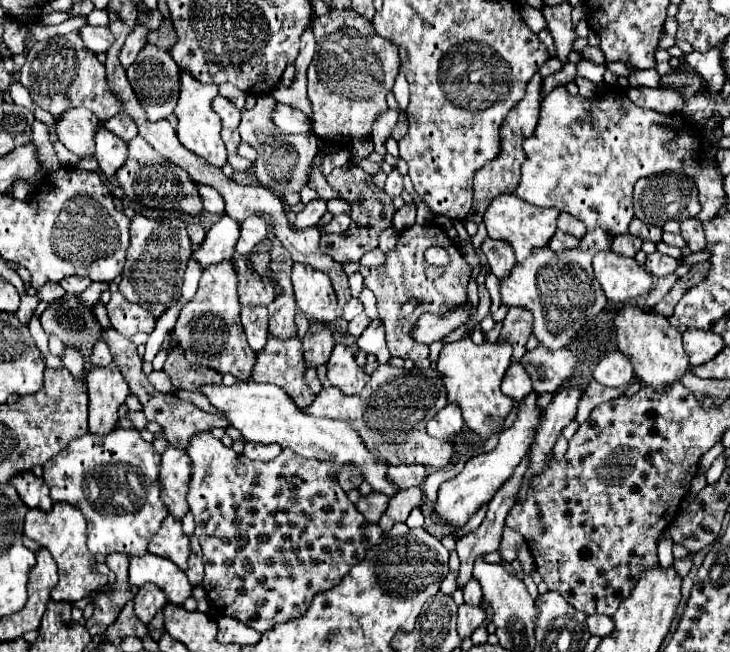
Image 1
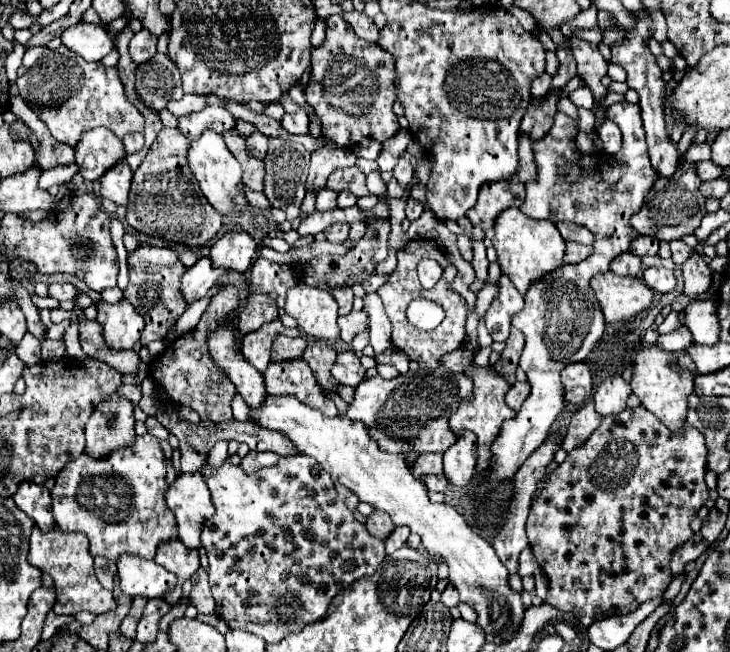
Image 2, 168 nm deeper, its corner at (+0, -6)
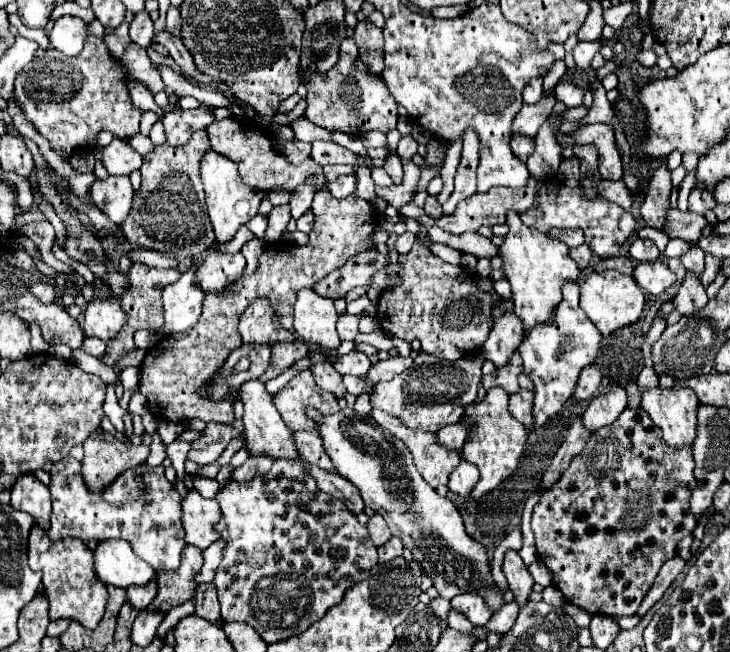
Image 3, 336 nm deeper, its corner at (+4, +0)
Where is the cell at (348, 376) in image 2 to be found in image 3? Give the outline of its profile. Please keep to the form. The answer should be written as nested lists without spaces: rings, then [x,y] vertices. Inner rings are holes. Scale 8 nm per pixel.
[[[352,351],[348,355],[340,355],[334,363],[334,369],[340,375],[356,375],[358,377],[370,369],[370,359],[360,351]]]

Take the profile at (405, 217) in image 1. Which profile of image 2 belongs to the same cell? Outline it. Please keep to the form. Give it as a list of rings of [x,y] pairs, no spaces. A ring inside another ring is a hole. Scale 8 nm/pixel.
[[[408,199],[408,205],[406,205],[406,217],[408,217],[408,221],[418,219],[422,215],[422,211],[424,211],[424,205],[420,201]]]

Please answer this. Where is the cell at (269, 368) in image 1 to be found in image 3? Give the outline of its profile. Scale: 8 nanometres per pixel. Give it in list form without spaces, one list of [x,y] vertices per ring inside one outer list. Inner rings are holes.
[[[310,369],[298,371],[292,377],[292,381],[274,395],[274,405],[280,411],[286,427],[290,427],[292,431],[298,431],[298,429],[314,431],[314,425],[304,415],[304,407],[314,407],[318,411],[324,411],[326,415],[340,411],[336,397],[322,391],[314,383]]]

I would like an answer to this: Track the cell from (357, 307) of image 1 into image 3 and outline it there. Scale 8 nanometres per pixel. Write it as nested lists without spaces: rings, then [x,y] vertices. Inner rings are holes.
[[[368,311],[360,313],[360,315],[350,315],[350,313],[342,313],[338,317],[338,333],[340,333],[340,339],[348,339],[352,341],[358,333],[358,321],[362,315],[368,315]]]

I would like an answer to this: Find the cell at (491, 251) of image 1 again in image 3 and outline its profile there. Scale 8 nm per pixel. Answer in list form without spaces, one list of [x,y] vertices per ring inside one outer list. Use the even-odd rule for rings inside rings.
[[[506,311],[504,315],[492,321],[490,335],[482,345],[482,355],[490,359],[494,365],[504,365],[510,359],[510,355],[518,349],[522,337],[522,319],[518,319],[514,311]]]

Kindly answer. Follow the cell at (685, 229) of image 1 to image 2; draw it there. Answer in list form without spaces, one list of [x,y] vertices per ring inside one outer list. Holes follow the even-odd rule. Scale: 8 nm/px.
[[[692,253],[692,257],[682,265],[682,273],[684,273],[684,295],[696,299],[698,295],[710,289],[712,271],[698,253]]]

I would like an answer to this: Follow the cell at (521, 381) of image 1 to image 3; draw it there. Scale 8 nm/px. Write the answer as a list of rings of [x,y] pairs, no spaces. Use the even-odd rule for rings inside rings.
[[[520,389],[518,393],[510,395],[510,413],[520,421],[524,423],[528,429],[532,427],[532,401],[534,401],[534,393],[532,391],[526,391],[526,389]]]

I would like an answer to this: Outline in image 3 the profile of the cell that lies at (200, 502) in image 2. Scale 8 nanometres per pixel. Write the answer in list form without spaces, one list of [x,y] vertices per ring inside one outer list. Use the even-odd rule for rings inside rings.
[[[196,489],[186,491],[182,497],[182,525],[186,531],[186,543],[208,549],[214,541],[218,541],[218,533],[214,531],[214,523],[220,519],[220,507],[216,499],[202,497]]]

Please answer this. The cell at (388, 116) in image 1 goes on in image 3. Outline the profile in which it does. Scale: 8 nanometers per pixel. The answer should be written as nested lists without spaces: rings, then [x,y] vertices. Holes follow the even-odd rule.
[[[388,155],[388,157],[386,157],[384,171],[392,177],[394,183],[400,183],[400,181],[402,181],[402,161],[398,159],[398,155]]]

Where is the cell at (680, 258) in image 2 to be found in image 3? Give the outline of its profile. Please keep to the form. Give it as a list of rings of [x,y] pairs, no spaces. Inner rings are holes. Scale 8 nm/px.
[[[690,247],[684,255],[680,255],[680,261],[688,271],[694,271],[698,275],[704,271],[704,251],[700,247]]]

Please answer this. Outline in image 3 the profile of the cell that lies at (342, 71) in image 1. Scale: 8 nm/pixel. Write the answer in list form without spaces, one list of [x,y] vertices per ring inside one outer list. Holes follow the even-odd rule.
[[[346,37],[340,43],[340,57],[336,65],[324,73],[314,71],[306,81],[306,89],[308,89],[308,97],[306,97],[308,107],[304,115],[318,127],[324,127],[328,131],[342,131],[348,135],[360,135],[372,129],[382,133],[396,129],[398,105],[390,95],[390,91],[386,89],[382,75],[378,73],[374,75],[368,69],[368,65],[362,63],[358,47],[352,37]]]

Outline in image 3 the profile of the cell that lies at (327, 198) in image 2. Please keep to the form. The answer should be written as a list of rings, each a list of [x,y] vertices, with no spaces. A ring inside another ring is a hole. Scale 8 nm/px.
[[[342,175],[338,177],[336,181],[332,183],[326,183],[326,191],[332,195],[332,197],[348,197],[354,193],[354,187],[356,187],[356,177],[354,175]]]

